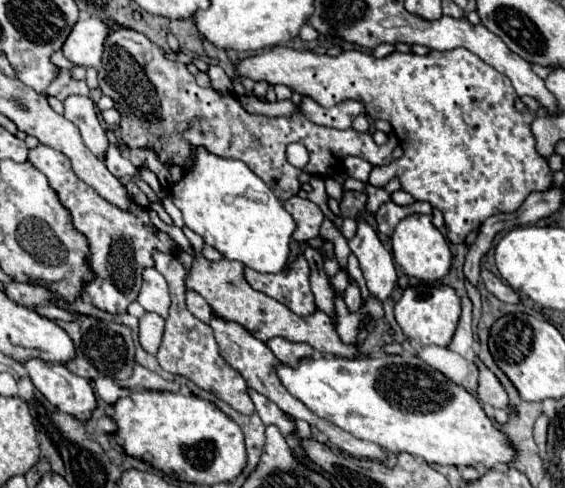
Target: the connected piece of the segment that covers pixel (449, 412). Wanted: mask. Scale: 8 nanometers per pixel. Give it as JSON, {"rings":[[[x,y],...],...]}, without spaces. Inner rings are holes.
{"rings":[[[386,354],[386,356],[368,356],[368,358],[358,358],[358,360],[352,360],[352,358],[340,358],[340,356],[320,356],[320,358],[304,358],[298,368],[290,368],[286,364],[282,364],[278,368],[278,376],[282,380],[282,384],[288,388],[288,392],[292,396],[296,396],[300,402],[304,402],[316,416],[340,426],[342,430],[350,432],[352,436],[360,438],[360,440],[368,440],[368,442],[374,442],[378,444],[380,448],[388,450],[388,452],[394,452],[394,454],[400,454],[400,452],[408,452],[412,456],[420,456],[422,460],[426,460],[428,464],[442,464],[442,466],[478,466],[482,464],[486,470],[490,468],[496,468],[496,466],[508,466],[510,460],[514,460],[514,448],[510,448],[510,444],[506,444],[506,434],[502,430],[496,428],[496,422],[492,418],[486,416],[484,408],[480,406],[478,398],[472,396],[466,388],[454,384],[452,380],[448,380],[442,372],[438,370],[432,370],[424,360],[420,360],[418,356],[414,354]]]}

